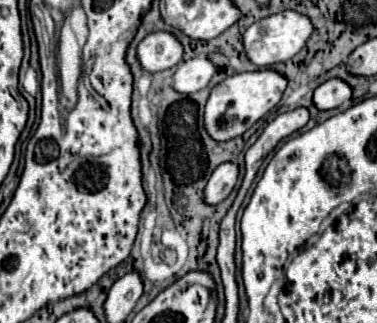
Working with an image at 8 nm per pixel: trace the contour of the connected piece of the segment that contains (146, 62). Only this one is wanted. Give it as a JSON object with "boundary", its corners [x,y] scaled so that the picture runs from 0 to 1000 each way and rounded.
{"boundary":[[[408,96],[366,139],[366,183],[387,220],[430,220],[483,189],[488,146],[451,96]]]}

